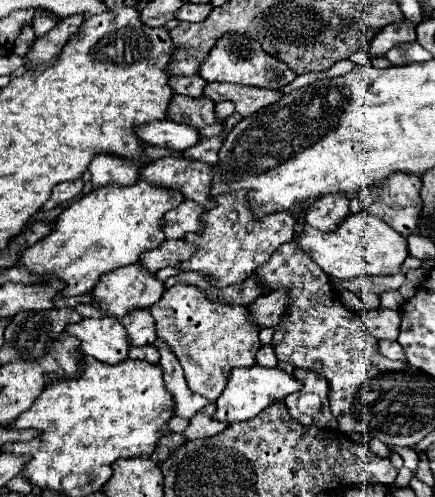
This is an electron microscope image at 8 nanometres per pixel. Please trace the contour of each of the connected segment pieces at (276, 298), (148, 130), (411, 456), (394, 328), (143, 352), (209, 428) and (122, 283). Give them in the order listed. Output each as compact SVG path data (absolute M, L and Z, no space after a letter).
M283 288L269 292L267 296L261 296L251 304L251 318L259 328L265 328L265 326L275 328L285 316L287 304L289 304L289 292L285 292Z
M155 120L135 128L135 134L153 146L173 148L173 150L187 150L199 140L199 132L189 128L187 124L175 124L169 120Z
M389 446L389 450L391 450L391 452L395 452L395 454L399 454L399 456L403 458L405 466L407 466L411 472L417 472L419 456L417 456L417 452L415 452L413 448L403 448L403 446Z
M377 308L365 314L365 328L377 340L397 340L401 328L401 314L399 310Z
M147 344L147 346L133 346L129 350L129 358L139 358L139 360L147 360L151 364L159 362L159 352L155 348L155 344Z
M215 404L205 406L201 412L197 412L197 416L191 418L189 428L185 430L185 438L187 440L197 440L197 438L211 438L221 434L229 424L227 422L217 422L213 418L215 414Z
M141 264L119 268L101 278L95 292L95 306L103 308L115 318L123 318L135 308L149 308L161 300L165 286L153 272Z

